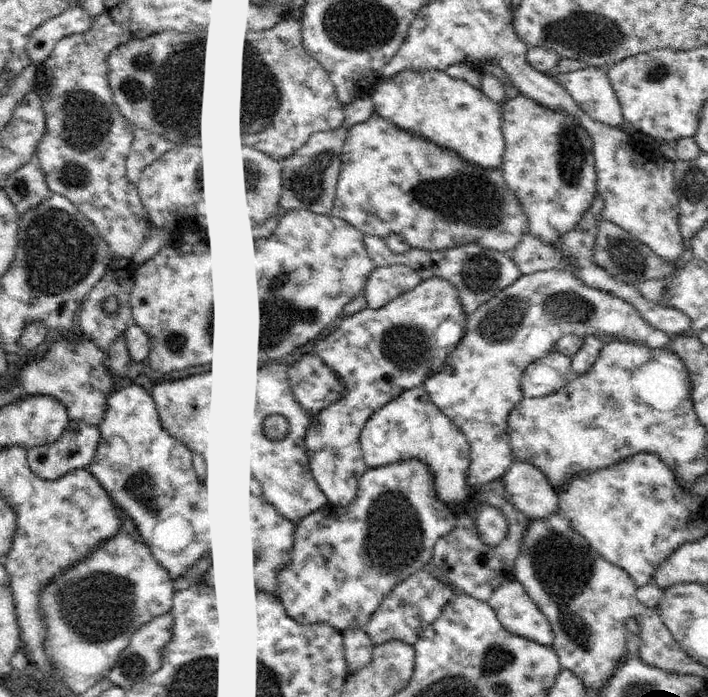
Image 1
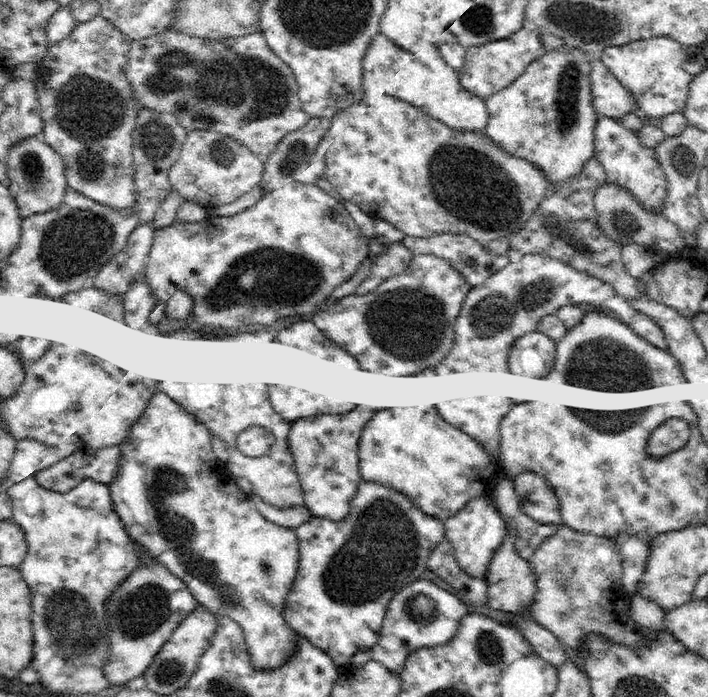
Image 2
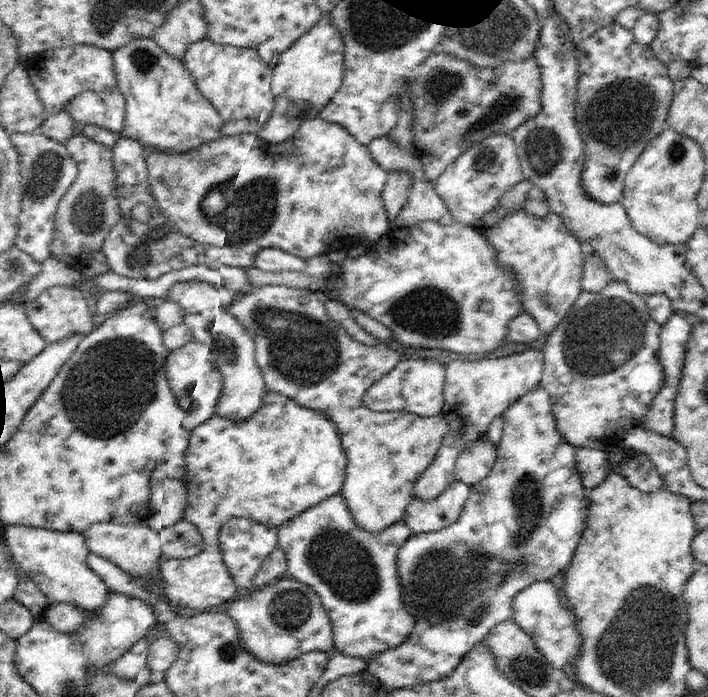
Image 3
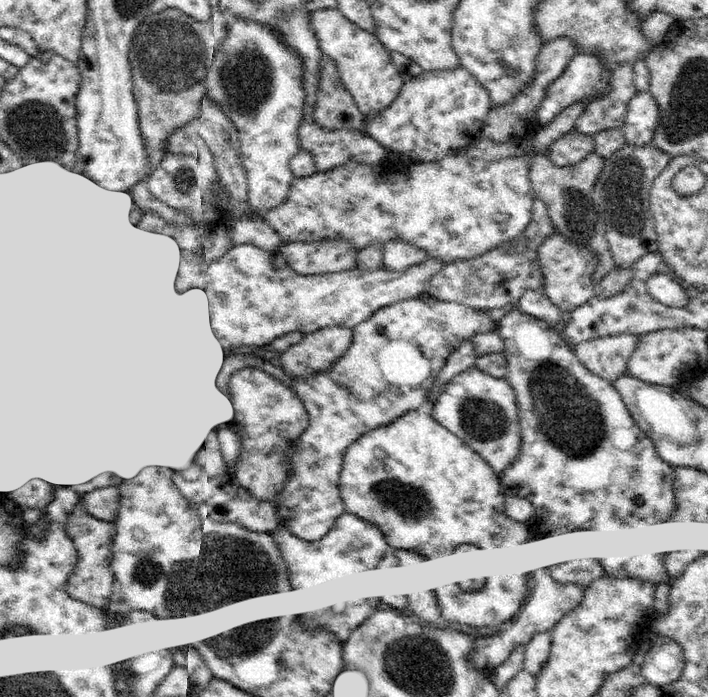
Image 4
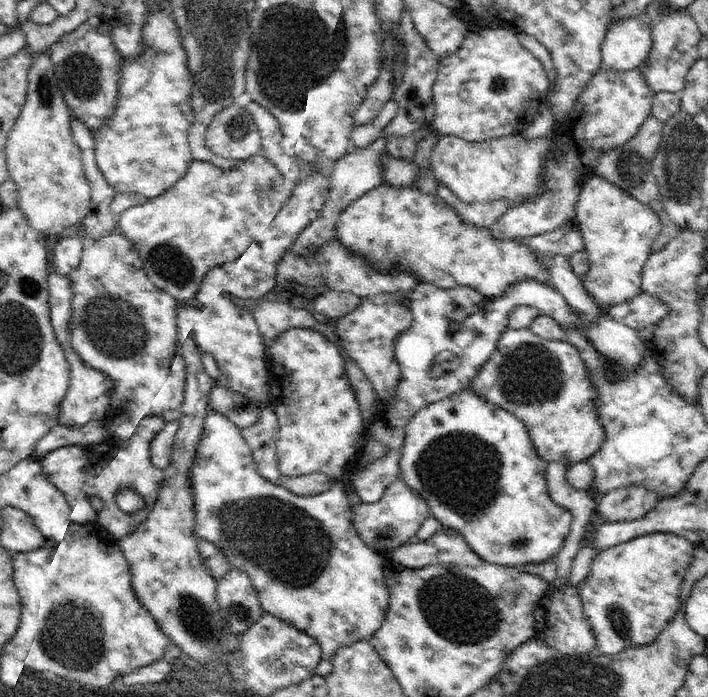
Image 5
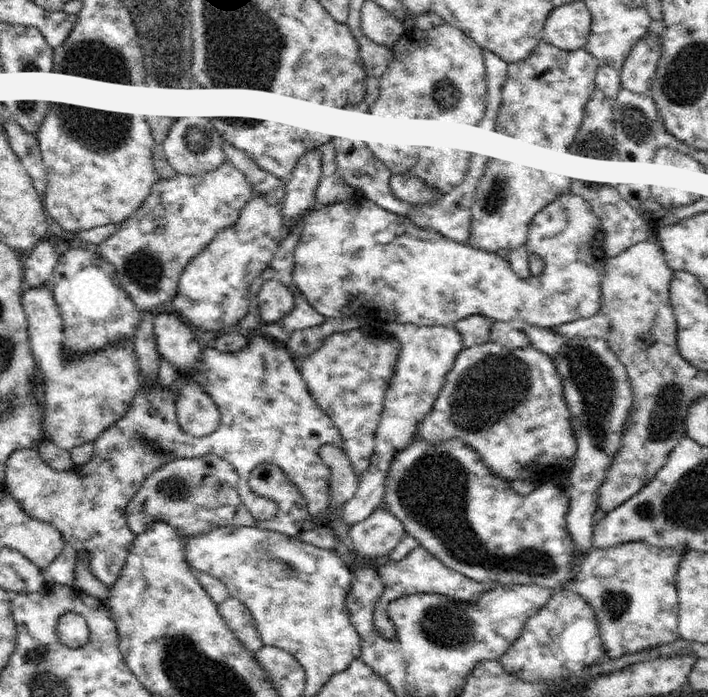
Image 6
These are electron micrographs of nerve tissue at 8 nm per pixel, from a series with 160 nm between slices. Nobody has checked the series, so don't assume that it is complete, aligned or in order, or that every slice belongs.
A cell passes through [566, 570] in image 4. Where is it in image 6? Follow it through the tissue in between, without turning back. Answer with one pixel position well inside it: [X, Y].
[636, 287]

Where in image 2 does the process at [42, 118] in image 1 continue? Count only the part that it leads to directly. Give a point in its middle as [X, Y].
[22, 121]

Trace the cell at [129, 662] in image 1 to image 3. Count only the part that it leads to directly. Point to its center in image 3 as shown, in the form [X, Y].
[514, 655]

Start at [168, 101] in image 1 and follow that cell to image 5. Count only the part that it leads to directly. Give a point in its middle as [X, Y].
[267, 124]

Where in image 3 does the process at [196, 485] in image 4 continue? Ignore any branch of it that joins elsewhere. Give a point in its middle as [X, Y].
[473, 463]

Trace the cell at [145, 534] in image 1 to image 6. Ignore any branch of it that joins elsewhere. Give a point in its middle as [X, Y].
[298, 592]

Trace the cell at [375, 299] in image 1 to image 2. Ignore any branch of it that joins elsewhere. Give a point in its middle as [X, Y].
[393, 262]

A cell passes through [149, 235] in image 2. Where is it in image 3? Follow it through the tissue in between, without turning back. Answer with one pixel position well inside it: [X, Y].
[595, 276]

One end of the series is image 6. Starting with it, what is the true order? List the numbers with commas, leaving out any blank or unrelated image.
6, 5, 4, 3, 2, 1

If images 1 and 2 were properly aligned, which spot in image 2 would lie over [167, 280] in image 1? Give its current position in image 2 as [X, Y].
[180, 266]

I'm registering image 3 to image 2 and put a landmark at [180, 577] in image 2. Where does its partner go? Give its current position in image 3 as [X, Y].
[532, 579]

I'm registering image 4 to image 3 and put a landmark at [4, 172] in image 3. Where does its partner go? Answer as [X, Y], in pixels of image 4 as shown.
[670, 192]

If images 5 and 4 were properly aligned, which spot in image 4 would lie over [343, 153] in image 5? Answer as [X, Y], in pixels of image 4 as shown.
[289, 194]

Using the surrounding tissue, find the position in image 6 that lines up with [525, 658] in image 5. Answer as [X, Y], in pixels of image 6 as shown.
[508, 673]

